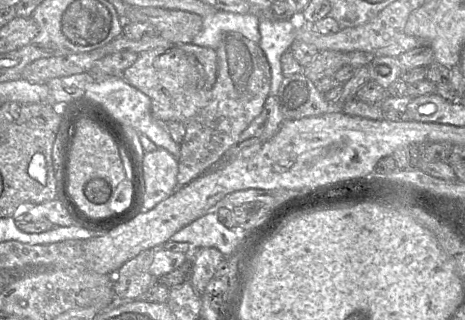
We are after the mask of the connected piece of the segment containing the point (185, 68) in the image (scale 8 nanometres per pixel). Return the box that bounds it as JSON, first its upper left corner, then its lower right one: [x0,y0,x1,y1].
[123,43,217,124]

